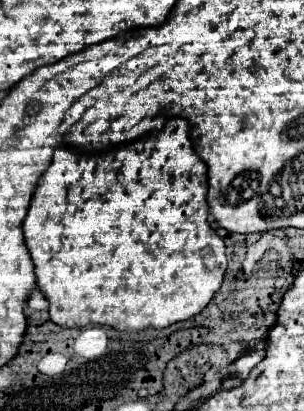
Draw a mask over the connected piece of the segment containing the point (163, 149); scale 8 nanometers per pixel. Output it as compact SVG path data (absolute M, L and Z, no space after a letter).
M169 118L161 130L153 130L133 142L115 146L111 152L93 152L93 154L79 154L73 146L57 146L53 154L53 162L47 172L41 176L37 190L33 194L29 214L23 222L23 232L27 240L29 254L35 264L37 286L49 300L49 314L55 324L61 326L95 326L95 324L109 324L117 330L143 330L143 328L165 328L169 324L193 318L199 314L213 294L219 290L223 282L223 274L227 268L227 254L223 238L209 226L209 206L207 206L207 166L197 156L193 142L191 142L191 124L185 118Z

